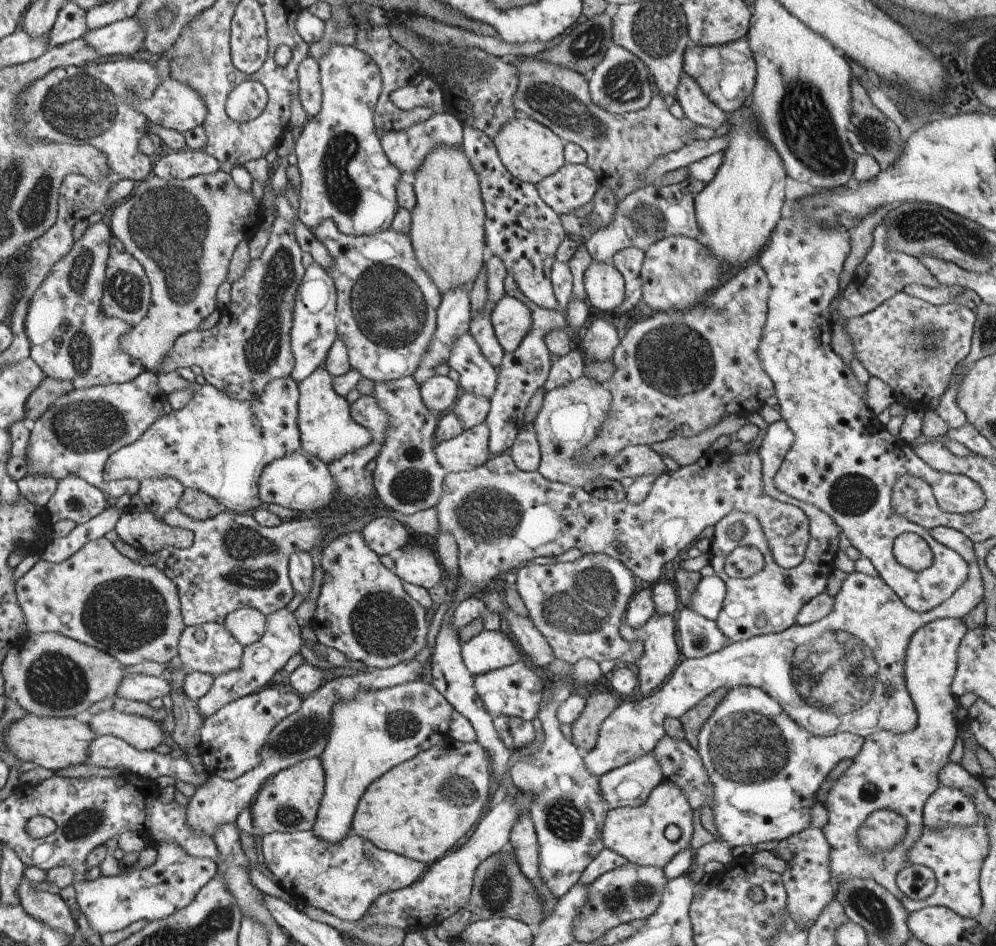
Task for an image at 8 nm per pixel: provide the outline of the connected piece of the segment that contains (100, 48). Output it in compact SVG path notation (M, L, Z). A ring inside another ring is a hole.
M136 15L134 17L118 20L104 26L99 30L88 30L84 34L84 42L89 44L98 56L132 56L145 45L146 29Z

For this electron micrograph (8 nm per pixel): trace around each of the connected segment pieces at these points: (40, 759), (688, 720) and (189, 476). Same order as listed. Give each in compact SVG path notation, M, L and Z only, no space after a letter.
M35 714L27 715L12 723L3 732L4 744L7 750L22 762L34 762L48 770L60 770L76 764L84 764L89 758L92 742L96 740L96 732L86 723L78 721L76 717L39 717Z
M716 689L706 698L703 698L694 708L685 712L679 718L683 724L685 739L694 747L698 746L698 735L702 725L711 717L712 711L716 705L725 697L728 689Z
M291 376L286 378L279 378L270 382L269 386L266 386L266 392L264 396L260 396L252 401L239 401L238 399L232 398L226 391L218 390L218 387L212 386L210 383L199 386L197 391L193 394L192 399L189 403L181 410L173 410L172 412L162 415L162 418L158 418L156 422L146 432L131 445L122 447L120 450L113 452L106 461L105 466L105 479L116 480L116 479L129 479L137 478L140 482L147 478L164 478L174 477L177 478L185 487L191 489L198 489L204 491L206 494L213 496L221 506L235 513L244 513L252 508L260 508L264 506L264 502L260 495L260 480L264 470L268 466L272 465L274 461L291 455L301 448L301 431L300 431L300 417L298 416L298 386L296 386L296 380Z

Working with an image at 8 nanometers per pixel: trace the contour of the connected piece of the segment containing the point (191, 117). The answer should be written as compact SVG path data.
M171 77L161 82L153 98L145 104L144 114L152 126L180 133L203 125L209 114L205 100L196 90Z

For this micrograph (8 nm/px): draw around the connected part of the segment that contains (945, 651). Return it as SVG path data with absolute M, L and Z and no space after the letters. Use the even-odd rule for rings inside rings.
M951 617L926 623L912 634L906 647L903 673L908 692L918 713L917 725L914 730L907 733L896 734L892 731L880 731L867 736L860 752L853 758L851 766L834 781L830 788L826 801L823 802L828 813L828 822L821 831L831 848L828 868L836 892L838 892L840 884L850 879L874 879L886 887L897 899L905 898L903 892L898 888L895 878L900 869L910 864L908 854L915 842L923 835L923 808L926 799L930 798L942 784L939 775L944 766L950 762L950 752L952 752L952 748L956 744L956 736L958 736L957 716L960 705L957 703L958 698L953 694L951 684L957 671L957 650L966 633L964 621ZM878 809L890 809L902 815L907 820L908 832L892 850L870 855L859 845L857 832L870 813Z

